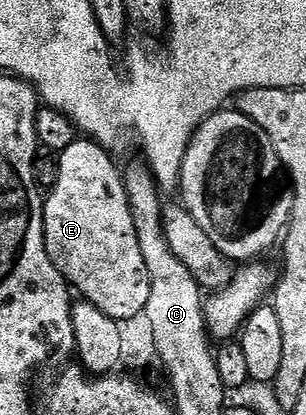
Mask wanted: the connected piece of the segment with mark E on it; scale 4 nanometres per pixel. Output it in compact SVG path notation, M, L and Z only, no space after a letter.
M75 139L64 152L57 154L58 178L54 190L44 201L42 218L46 228L46 250L52 263L62 272L83 301L92 303L119 323L133 317L141 318L148 307L150 276L140 255L136 227L132 227L132 211L126 194L126 182L120 169L114 166L111 154L96 141Z

